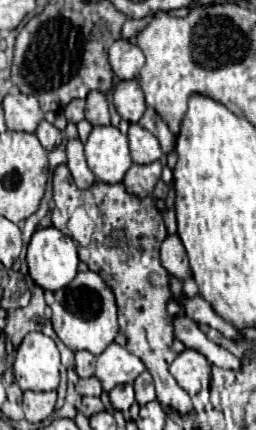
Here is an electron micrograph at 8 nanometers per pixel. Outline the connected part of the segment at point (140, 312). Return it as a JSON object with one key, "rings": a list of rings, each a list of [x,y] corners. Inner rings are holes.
{"rings":[[[65,164],[57,166],[53,172],[53,226],[67,234],[69,214],[81,206],[95,220],[95,236],[89,248],[79,248],[79,258],[89,266],[89,270],[97,272],[105,284],[113,290],[117,300],[117,318],[119,332],[127,338],[127,350],[143,360],[147,372],[155,380],[157,400],[161,404],[171,406],[179,414],[185,414],[193,408],[189,394],[177,384],[177,380],[169,374],[169,364],[175,360],[175,352],[171,344],[175,340],[173,316],[167,312],[167,304],[173,300],[169,288],[169,274],[159,262],[159,246],[167,238],[167,230],[163,224],[163,216],[155,206],[155,198],[135,198],[131,196],[123,184],[105,184],[95,182],[91,188],[81,190],[75,186],[71,172]],[[109,246],[109,250],[101,248]]]}

